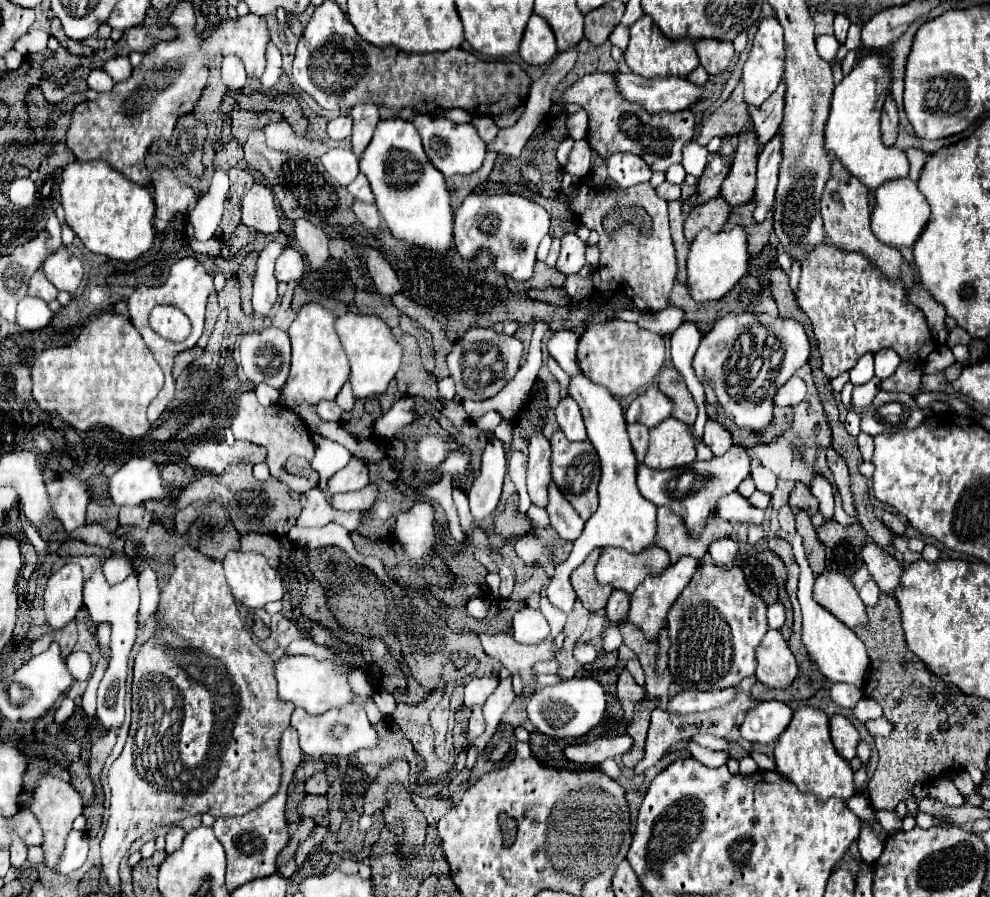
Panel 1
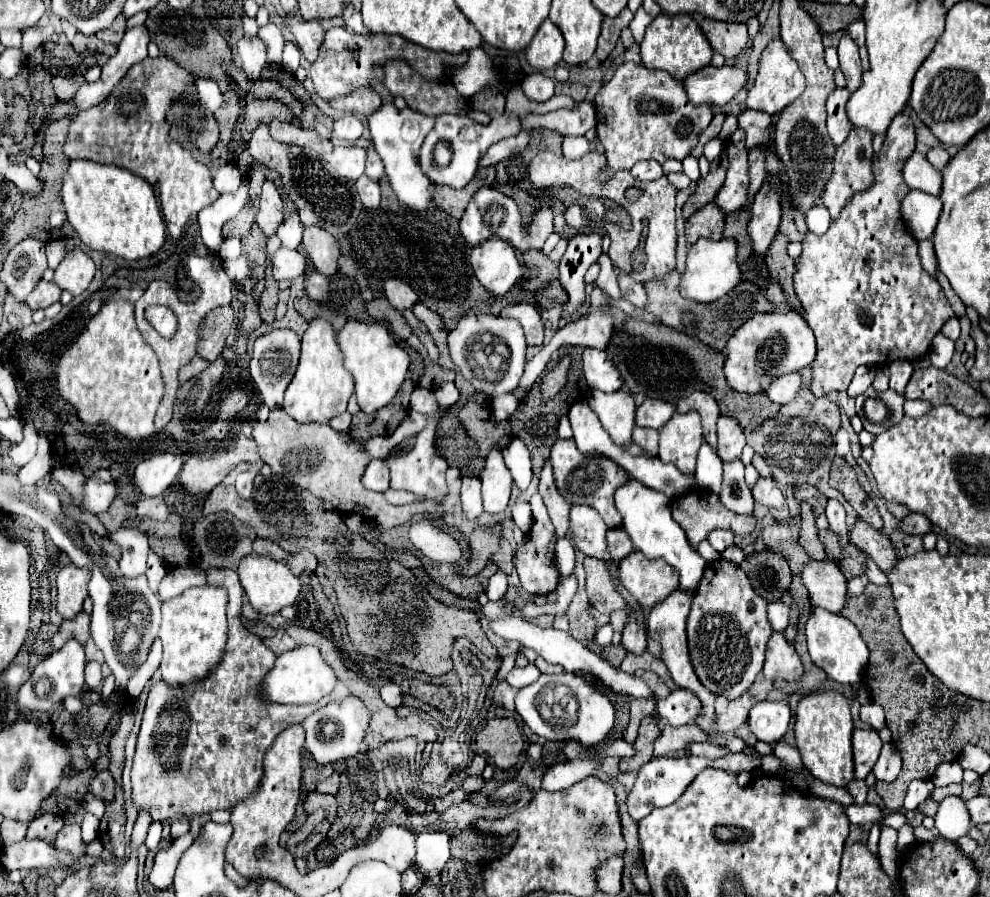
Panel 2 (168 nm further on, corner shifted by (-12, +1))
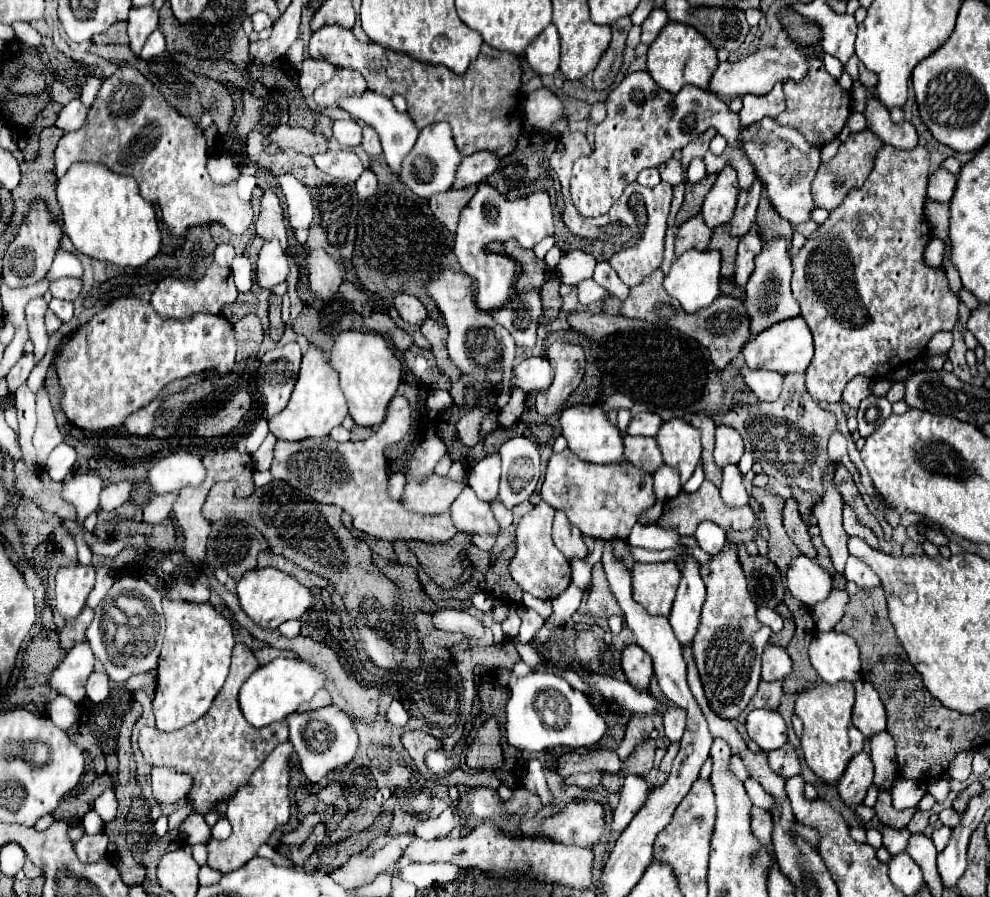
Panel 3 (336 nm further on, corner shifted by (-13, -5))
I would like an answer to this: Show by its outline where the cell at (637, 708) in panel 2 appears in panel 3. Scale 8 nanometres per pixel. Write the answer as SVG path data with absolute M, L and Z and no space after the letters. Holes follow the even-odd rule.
M641 715L631 717L631 721L627 723L625 737L623 737L621 745L617 747L617 755L621 759L627 759L631 755L631 751L635 749L635 745L639 745L645 737L649 737L651 731L653 731L653 721L643 721Z

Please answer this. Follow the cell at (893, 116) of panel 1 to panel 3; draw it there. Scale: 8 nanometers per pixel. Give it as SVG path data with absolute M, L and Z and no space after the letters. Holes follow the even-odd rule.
M883 145L877 151L873 171L865 185L859 191L853 189L811 235L811 243L807 239L803 249L793 257L793 295L801 305L801 317L809 325L817 345L805 381L815 401L841 401L845 385L855 375L881 377L913 365L915 359L925 357L927 343L937 331L951 331L957 323L959 299L951 295L945 273L927 267L923 261L925 245L931 239L931 227L923 215L927 175L929 153L925 147L917 145L915 149L903 151Z

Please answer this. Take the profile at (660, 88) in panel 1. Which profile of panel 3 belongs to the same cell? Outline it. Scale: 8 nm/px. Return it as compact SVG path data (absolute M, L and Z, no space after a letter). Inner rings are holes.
M789 45L785 49L775 49L775 47L767 47L763 51L757 51L737 63L719 63L717 71L713 73L711 81L709 81L709 91L717 97L723 97L723 99L733 99L733 97L743 97L747 93L753 93L753 95L765 95L773 89L773 85L777 81L785 81L785 79L801 79L805 77L807 73L807 51L809 53L817 53L817 55L823 55L823 49L821 45L817 47L809 47L809 49L799 49L797 45Z

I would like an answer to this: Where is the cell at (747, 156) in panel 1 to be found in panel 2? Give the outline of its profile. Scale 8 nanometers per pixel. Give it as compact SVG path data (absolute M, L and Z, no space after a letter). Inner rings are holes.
M734 131L726 147L728 153L728 171L726 181L718 189L714 203L722 213L732 213L744 207L744 197L748 191L748 151L744 147L744 135Z

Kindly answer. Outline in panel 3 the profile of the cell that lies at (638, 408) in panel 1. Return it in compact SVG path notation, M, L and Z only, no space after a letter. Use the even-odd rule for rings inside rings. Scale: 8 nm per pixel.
M639 413L631 419L627 433L629 435L657 435L663 419L657 413Z

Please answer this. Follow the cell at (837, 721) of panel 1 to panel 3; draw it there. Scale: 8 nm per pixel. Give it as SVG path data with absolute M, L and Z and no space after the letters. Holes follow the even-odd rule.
M861 751L859 755L855 755L849 761L843 777L837 783L841 799L853 809L857 803L863 801L869 785L873 783L873 777L875 777L873 759L871 759L871 755Z

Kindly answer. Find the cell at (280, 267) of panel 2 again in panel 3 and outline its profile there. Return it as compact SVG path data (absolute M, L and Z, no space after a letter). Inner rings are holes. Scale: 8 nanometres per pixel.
M273 239L263 245L257 259L257 283L265 289L273 289L283 283L289 273L289 255Z

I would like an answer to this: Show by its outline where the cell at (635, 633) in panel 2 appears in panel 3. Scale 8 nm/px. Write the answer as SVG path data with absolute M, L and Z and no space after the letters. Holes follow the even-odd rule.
M627 645L621 653L621 667L627 675L627 681L637 689L647 689L653 675L653 661L639 645Z

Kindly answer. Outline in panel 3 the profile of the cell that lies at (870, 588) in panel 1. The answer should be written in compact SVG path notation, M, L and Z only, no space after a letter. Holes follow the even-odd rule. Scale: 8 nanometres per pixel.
M849 557L845 565L845 579L855 583L861 589L873 589L879 587L879 577L857 557Z

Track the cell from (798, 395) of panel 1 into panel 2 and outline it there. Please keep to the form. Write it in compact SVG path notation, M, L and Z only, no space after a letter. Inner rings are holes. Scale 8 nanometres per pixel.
M786 373L786 375L774 377L764 393L768 395L770 401L784 405L784 403L792 401L792 397L796 397L796 389L800 389L800 375L798 373Z

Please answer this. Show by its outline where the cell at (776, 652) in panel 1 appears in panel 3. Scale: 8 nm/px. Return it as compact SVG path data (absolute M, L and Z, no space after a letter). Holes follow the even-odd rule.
M767 645L763 653L763 681L783 681L787 675L793 673L793 661L789 659L787 649L777 645Z

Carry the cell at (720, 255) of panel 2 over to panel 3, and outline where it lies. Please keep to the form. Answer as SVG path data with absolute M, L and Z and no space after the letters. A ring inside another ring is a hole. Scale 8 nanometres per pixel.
M691 249L683 253L671 267L665 277L665 291L675 297L687 313L695 313L699 309L709 307L721 295L721 253L719 251L697 251Z

